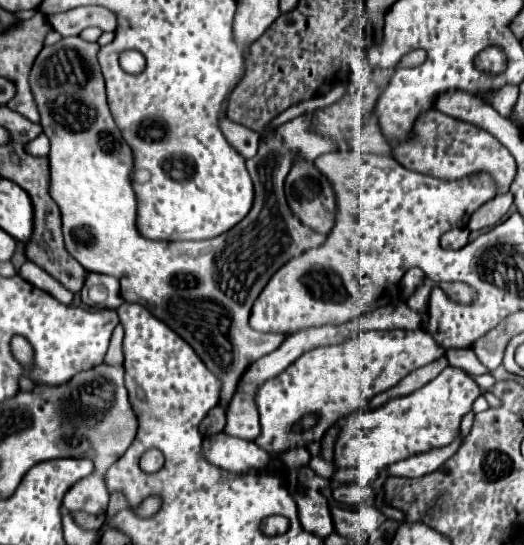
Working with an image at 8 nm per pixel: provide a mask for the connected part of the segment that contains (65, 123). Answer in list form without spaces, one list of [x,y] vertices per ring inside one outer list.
[[[70,37],[58,45],[44,47],[36,57],[36,63],[30,73],[30,87],[40,111],[40,125],[50,139],[50,195],[62,211],[62,229],[66,249],[74,259],[88,271],[106,273],[120,281],[122,297],[130,303],[140,303],[156,319],[162,319],[170,329],[174,329],[190,347],[204,357],[204,365],[222,379],[220,399],[230,399],[236,391],[236,383],[242,373],[262,355],[278,349],[284,341],[284,335],[278,333],[258,333],[248,325],[250,307],[256,295],[266,287],[270,277],[292,257],[300,255],[306,249],[318,247],[322,235],[310,231],[302,225],[296,215],[290,211],[284,195],[284,179],[290,171],[290,163],[296,157],[306,157],[314,161],[314,155],[348,149],[350,145],[342,139],[330,139],[318,133],[312,127],[312,115],[300,115],[284,125],[272,137],[262,139],[260,151],[252,157],[246,167],[254,181],[254,205],[252,211],[226,235],[216,237],[216,261],[214,261],[214,241],[152,241],[140,235],[136,227],[138,217],[138,199],[132,189],[132,167],[134,153],[124,141],[114,117],[108,109],[104,75],[98,63],[98,43],[82,41],[80,37]]]

